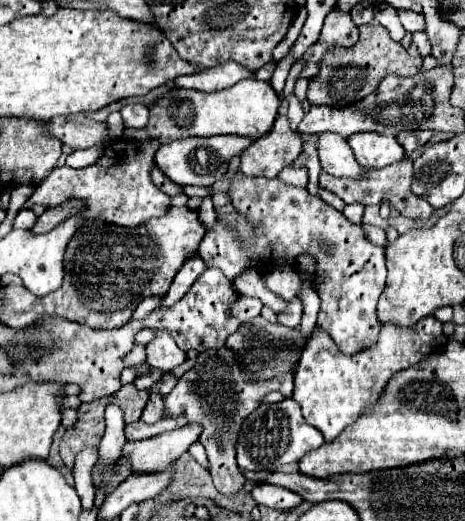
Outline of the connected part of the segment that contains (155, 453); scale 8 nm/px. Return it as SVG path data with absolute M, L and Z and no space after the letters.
M183 426L147 440L127 442L123 458L129 460L131 474L155 474L169 468L199 438L199 426Z

